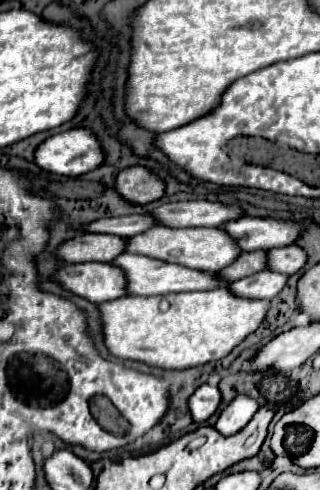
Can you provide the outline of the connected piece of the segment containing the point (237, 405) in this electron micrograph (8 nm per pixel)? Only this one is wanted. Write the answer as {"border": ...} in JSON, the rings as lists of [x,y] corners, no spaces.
{"border":[[[239,396],[235,398],[219,416],[215,428],[223,434],[223,436],[233,436],[239,430],[243,430],[251,418],[255,416],[255,412],[259,410],[259,404],[253,398],[247,396]]]}

